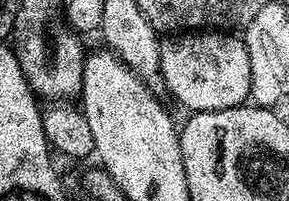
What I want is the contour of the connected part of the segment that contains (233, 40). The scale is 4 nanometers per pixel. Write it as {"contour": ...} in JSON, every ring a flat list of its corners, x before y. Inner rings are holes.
{"contour":[[184,33,160,45,160,73,164,78,167,94,173,95,189,112,225,111,239,107,249,98,250,63,243,38,232,33]]}

